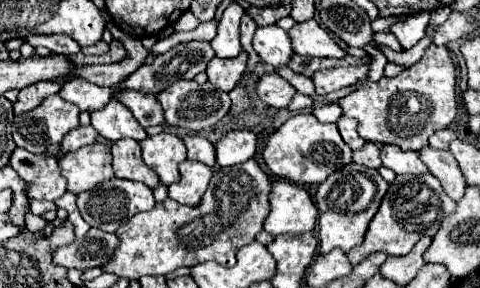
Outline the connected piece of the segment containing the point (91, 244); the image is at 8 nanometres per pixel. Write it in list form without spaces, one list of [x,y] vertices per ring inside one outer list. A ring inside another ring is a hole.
[[[90,229],[84,237],[78,237],[70,245],[62,245],[54,249],[52,261],[66,269],[90,269],[100,267],[106,257],[114,251],[114,245],[118,245],[118,239],[114,233],[106,233],[100,229]]]

